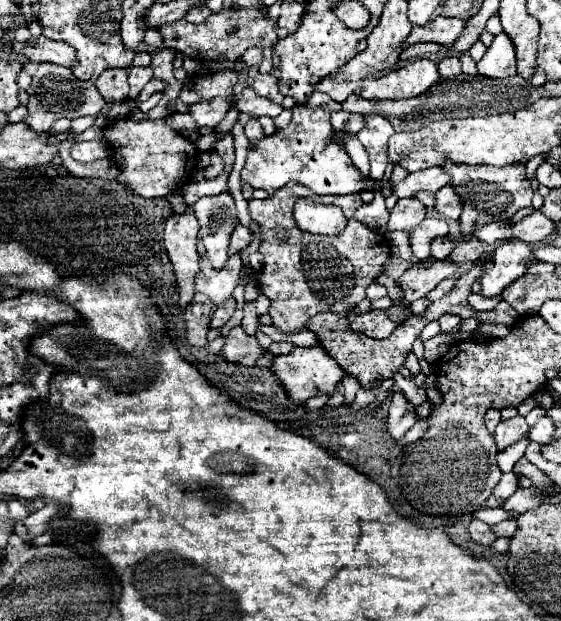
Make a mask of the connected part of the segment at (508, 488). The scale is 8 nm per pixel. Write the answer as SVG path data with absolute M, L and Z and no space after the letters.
M515 472L503 474L501 476L501 482L493 490L493 496L487 500L489 508L497 508L499 506L499 500L507 500L515 490L517 490L517 474Z

